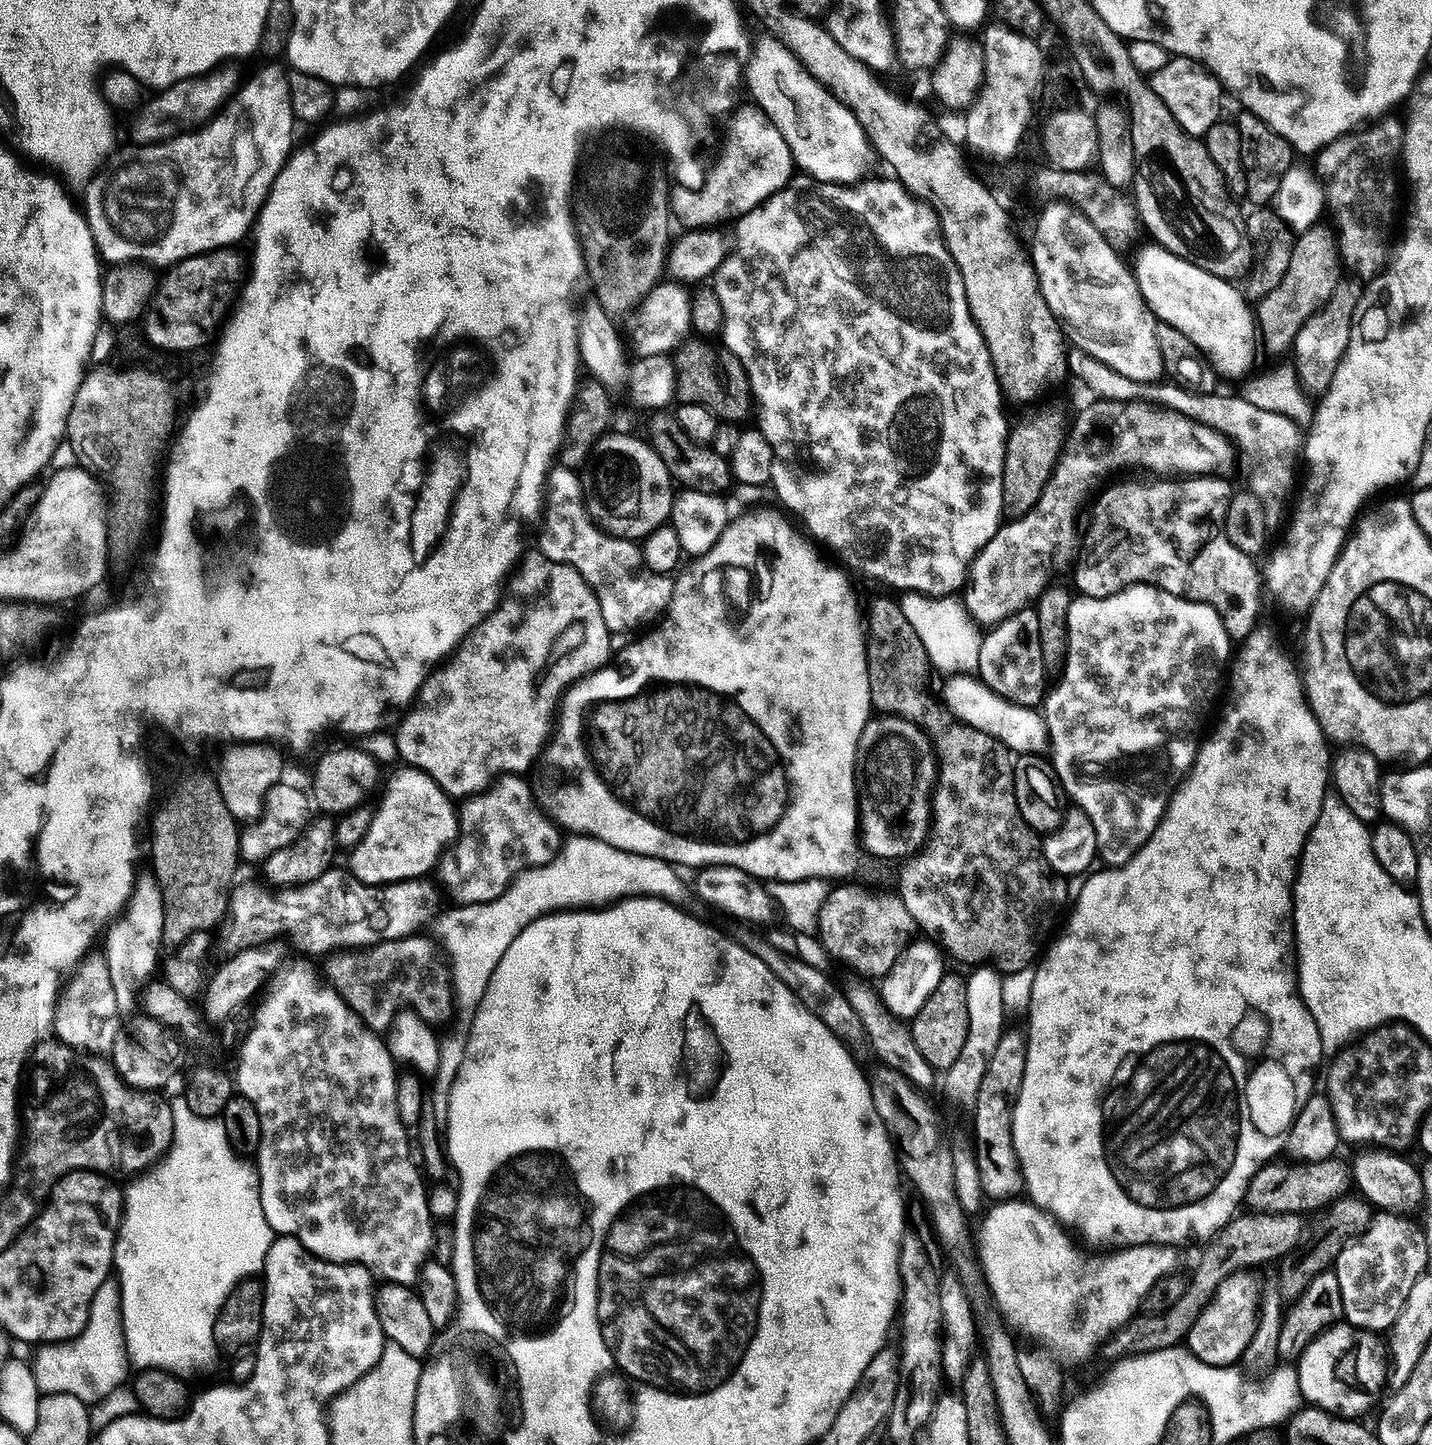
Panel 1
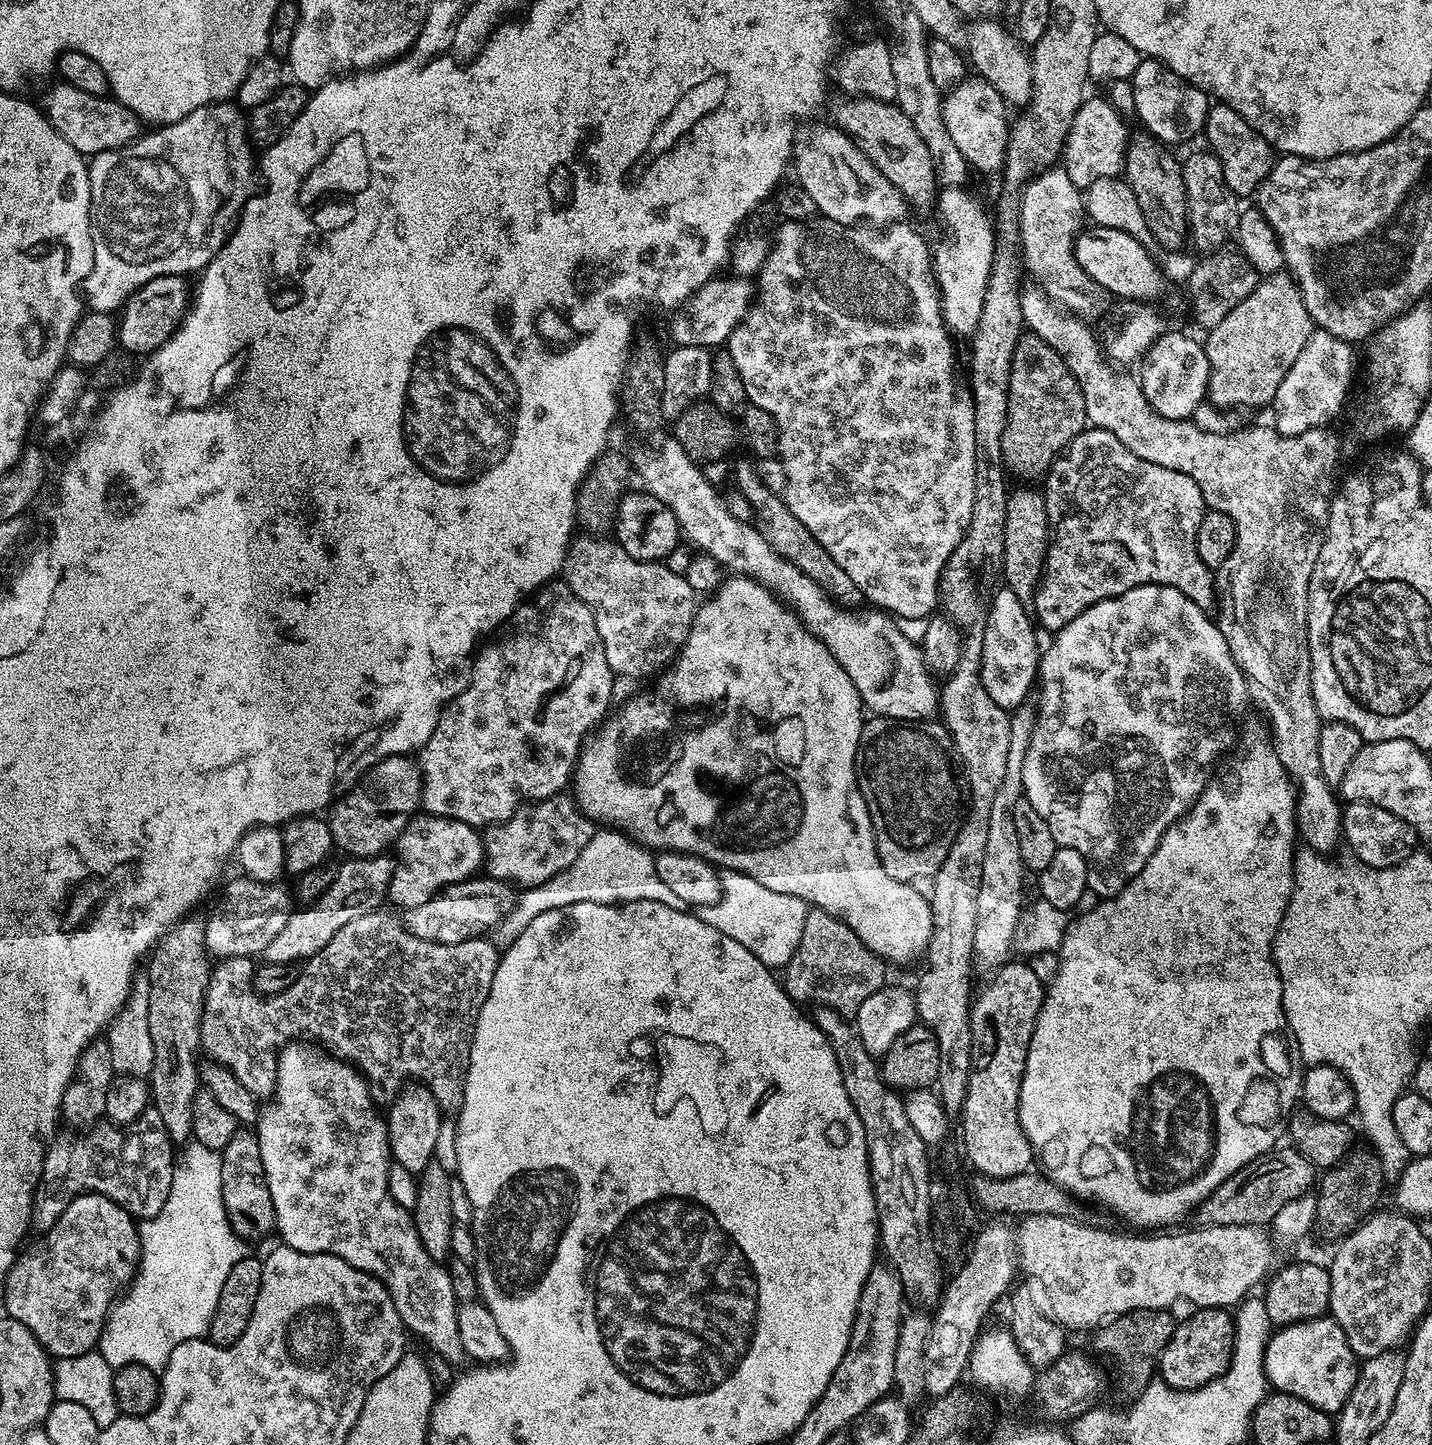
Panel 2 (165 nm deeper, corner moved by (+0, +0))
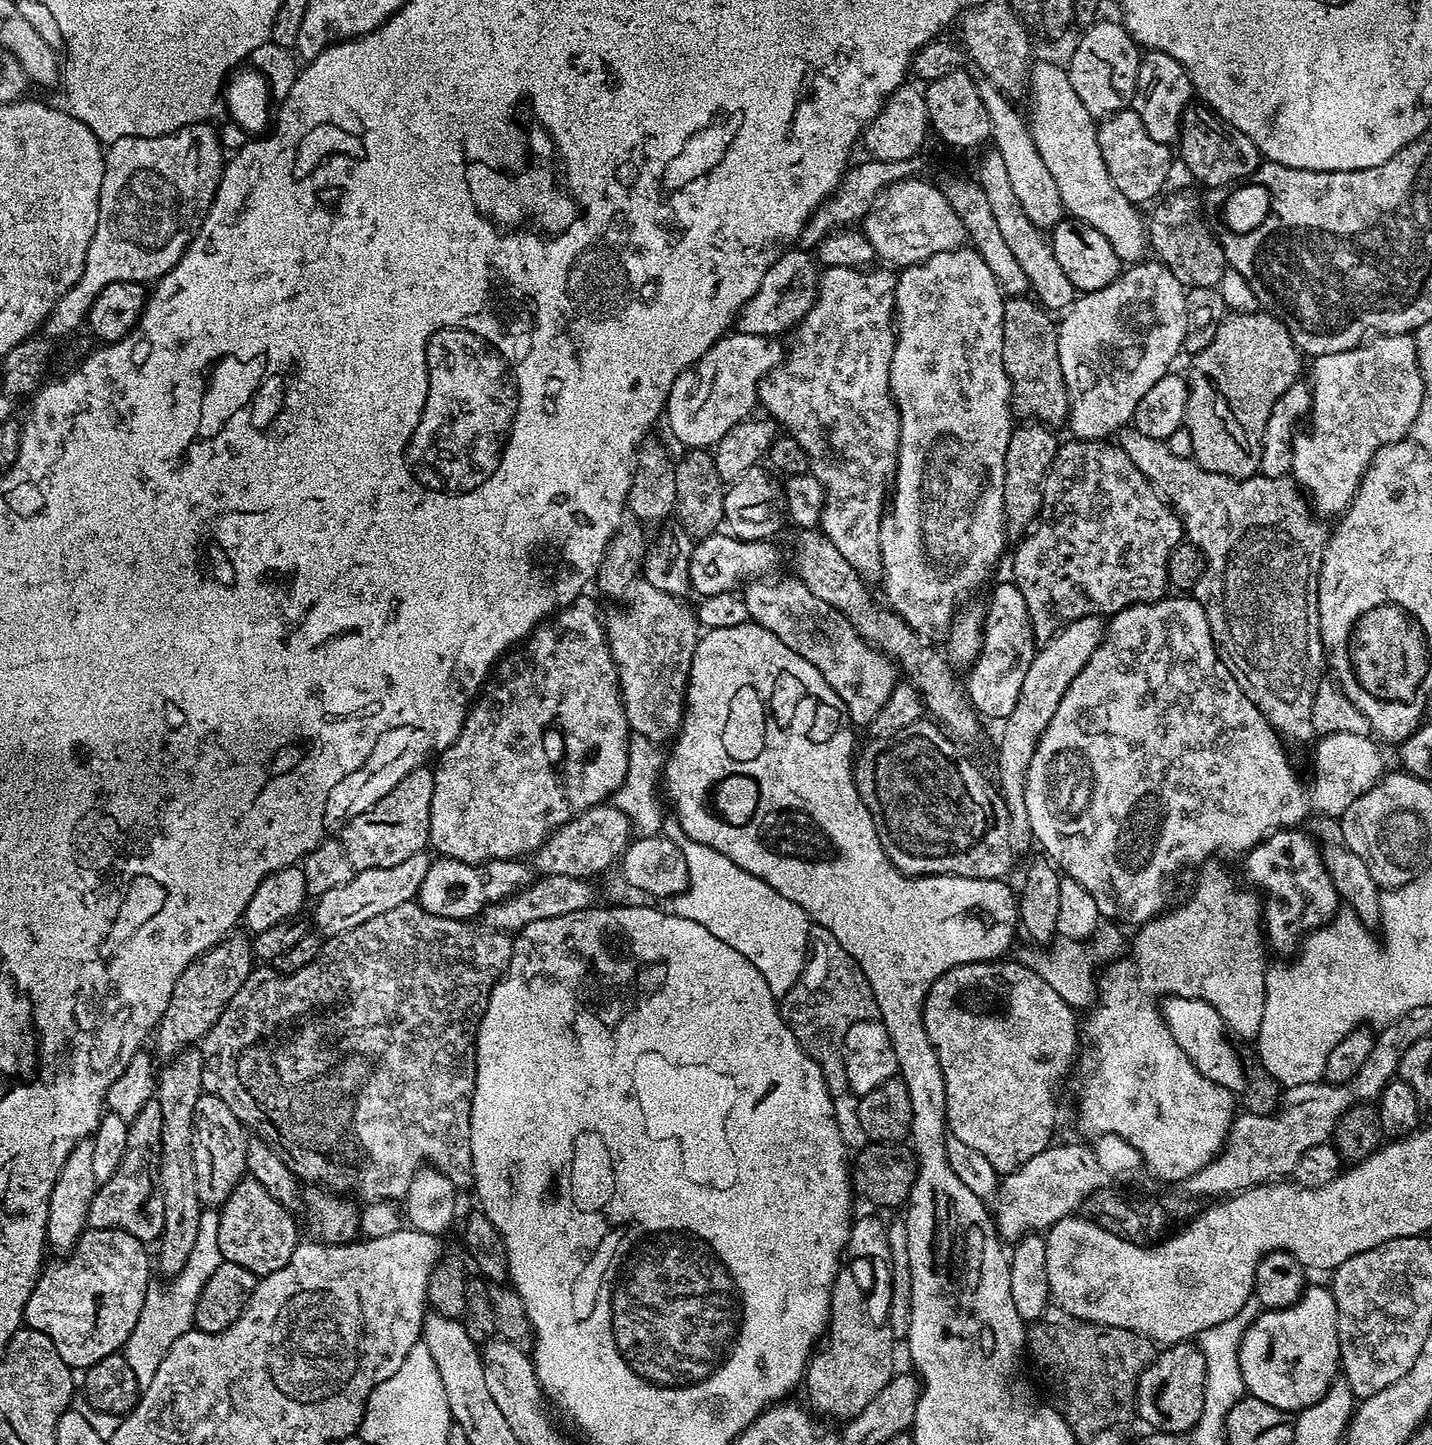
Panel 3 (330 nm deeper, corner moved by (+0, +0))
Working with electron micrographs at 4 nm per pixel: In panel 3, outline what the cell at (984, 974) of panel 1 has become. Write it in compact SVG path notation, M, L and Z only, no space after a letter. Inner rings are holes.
M1083 616L1064 625L1052 640L1047 641L1037 651L1034 662L1030 662L1030 670L1026 670L1026 679L1022 681L1018 702L1014 710L1010 710L1010 714L1002 721L1001 728L1004 729L1000 732L996 768L1000 771L1000 788L1004 791L1002 804L1007 808L1013 825L1024 826L1028 822L1024 791L1030 758L1034 758L1034 750L1046 726L1050 726L1050 718L1054 718L1054 713L1058 711L1058 702L1062 702L1070 682L1078 678L1082 666L1090 662L1090 654L1094 654L1094 650L1098 650L1104 640L1105 627L1105 621L1100 616Z

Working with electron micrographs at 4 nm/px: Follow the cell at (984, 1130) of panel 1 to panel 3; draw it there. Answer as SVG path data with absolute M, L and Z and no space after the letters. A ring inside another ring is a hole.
M1008 959L976 960L973 964L960 964L949 972L943 972L930 986L928 996L924 999L922 1013L922 1026L938 1054L938 1066L942 1066L942 1078L946 1082L947 1131L958 1142L966 1142L970 1150L978 1150L978 1154L982 1154L982 1158L986 1158L986 1162L990 1162L990 1166L994 1166L998 1174L1018 1170L1018 1166L1030 1162L1034 1154L1042 1154L1042 1150L1046 1150L1053 1143L1052 1131L1056 1128L1056 1096L1052 1093L1052 1087L1056 1084L1056 1076L1064 1076L1071 1070L1072 1063L1076 1060L1076 1032L1078 1036L1077 1013L1074 1009L1034 970L1015 959Z

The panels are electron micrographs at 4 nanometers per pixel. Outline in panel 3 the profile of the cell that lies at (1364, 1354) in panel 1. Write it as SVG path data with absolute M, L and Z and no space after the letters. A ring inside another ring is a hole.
M1305 1287L1300 1299L1288 1308L1261 1311L1241 1339L1238 1362L1247 1395L1262 1398L1262 1402L1270 1402L1270 1406L1278 1410L1297 1414L1322 1399L1341 1371L1336 1307L1331 1287Z

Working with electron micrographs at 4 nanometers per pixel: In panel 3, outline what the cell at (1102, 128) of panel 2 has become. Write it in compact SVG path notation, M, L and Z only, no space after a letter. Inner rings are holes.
M1131 107L1103 117L1099 121L1096 134L1098 150L1102 150L1102 162L1106 162L1106 170L1110 178L1114 178L1114 186L1118 186L1122 194L1126 194L1131 204L1144 206L1147 200L1155 201L1165 191L1164 183L1168 180L1172 160L1174 164L1173 149L1167 144L1154 142L1154 138L1146 134L1142 118L1138 118L1138 114L1132 111Z

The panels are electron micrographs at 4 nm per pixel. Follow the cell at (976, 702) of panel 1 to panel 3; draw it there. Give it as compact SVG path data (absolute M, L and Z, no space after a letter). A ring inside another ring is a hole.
M797 577L776 582L751 581L742 597L753 623L770 629L790 650L802 654L826 678L831 689L842 698L853 725L871 725L898 683L898 668L891 657L857 634L845 615L818 598Z

